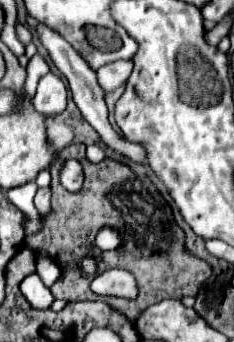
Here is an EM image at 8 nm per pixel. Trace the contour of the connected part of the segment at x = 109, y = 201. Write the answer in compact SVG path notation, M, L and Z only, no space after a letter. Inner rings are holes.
M70 144L68 148L64 148L58 154L58 160L52 164L50 174L52 174L52 214L44 218L42 232L26 238L26 246L34 252L46 250L58 266L64 266L64 262L74 262L78 260L78 256L90 254L94 256L94 260L98 260L98 272L120 266L132 272L138 284L138 298L122 300L122 314L128 320L134 322L150 304L156 304L158 300L166 298L180 300L184 296L196 296L198 290L206 284L206 280L212 274L212 266L186 250L184 230L174 222L172 208L162 198L160 190L146 176L140 176L136 182L136 172L118 160L106 158L100 164L90 162L86 158L84 144ZM70 158L78 160L84 166L86 186L80 194L68 192L58 180L62 168L60 160ZM104 226L116 228L124 238L122 248L118 248L116 252L98 252L94 248L94 236Z

